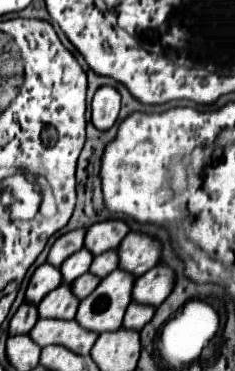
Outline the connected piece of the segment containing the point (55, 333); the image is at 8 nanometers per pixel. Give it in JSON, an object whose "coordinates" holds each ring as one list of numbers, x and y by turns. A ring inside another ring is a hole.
{"coordinates":[[39,319,37,325,31,329,31,339,45,347,45,345,63,345,79,355,89,355,93,343,97,341,97,333,89,329,81,329,77,321,49,321]]}

